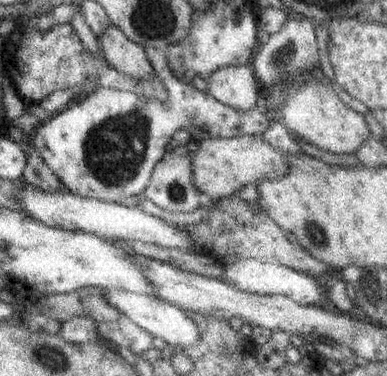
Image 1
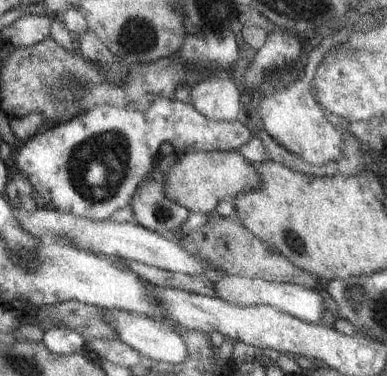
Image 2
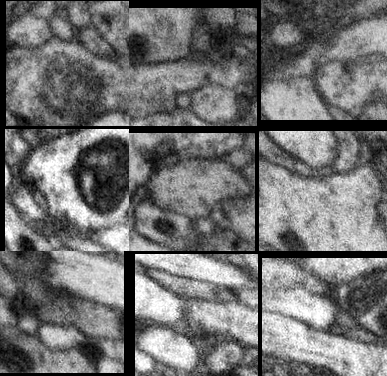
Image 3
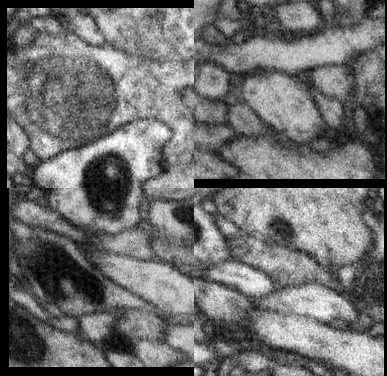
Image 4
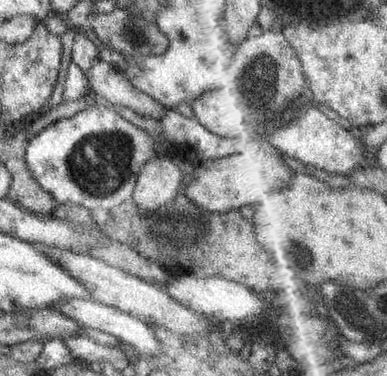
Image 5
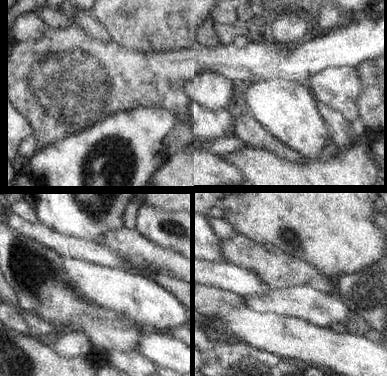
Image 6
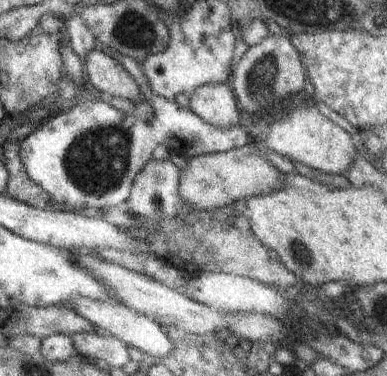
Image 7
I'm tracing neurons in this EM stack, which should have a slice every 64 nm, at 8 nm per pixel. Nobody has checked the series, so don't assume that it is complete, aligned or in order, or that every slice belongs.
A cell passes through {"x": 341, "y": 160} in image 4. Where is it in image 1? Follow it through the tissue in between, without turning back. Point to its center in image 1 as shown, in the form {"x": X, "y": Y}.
{"x": 360, "y": 216}

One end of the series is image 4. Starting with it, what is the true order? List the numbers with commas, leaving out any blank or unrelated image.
4, 6, 3, 2, 1, 7, 5

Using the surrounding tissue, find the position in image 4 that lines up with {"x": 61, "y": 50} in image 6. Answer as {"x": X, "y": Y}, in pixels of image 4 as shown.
{"x": 60, "y": 60}

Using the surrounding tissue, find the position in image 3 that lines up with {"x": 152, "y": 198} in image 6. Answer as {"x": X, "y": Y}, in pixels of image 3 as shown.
{"x": 152, "y": 200}

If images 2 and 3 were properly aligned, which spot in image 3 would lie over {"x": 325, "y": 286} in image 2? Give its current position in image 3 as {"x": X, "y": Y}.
{"x": 328, "y": 292}

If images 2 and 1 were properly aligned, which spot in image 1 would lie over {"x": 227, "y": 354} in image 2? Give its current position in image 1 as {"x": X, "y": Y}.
{"x": 245, "y": 340}

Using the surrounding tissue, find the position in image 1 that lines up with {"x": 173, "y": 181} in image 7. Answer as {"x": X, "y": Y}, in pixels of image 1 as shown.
{"x": 191, "y": 167}

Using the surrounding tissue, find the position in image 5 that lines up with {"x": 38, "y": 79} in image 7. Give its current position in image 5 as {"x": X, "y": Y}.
{"x": 39, "y": 84}

